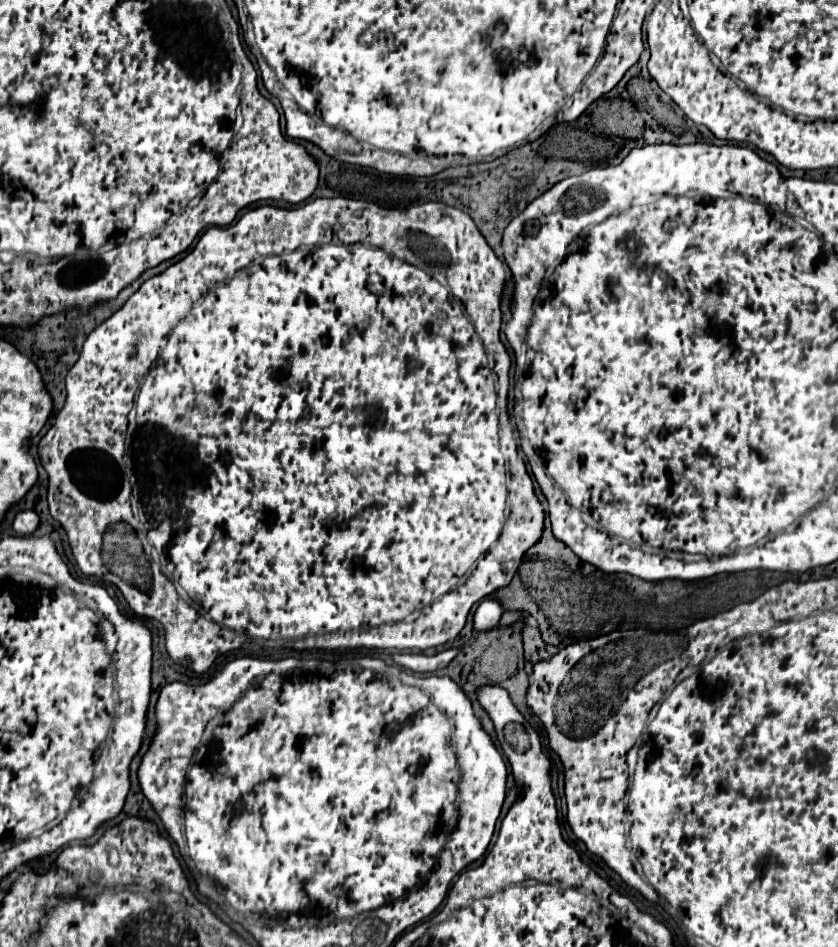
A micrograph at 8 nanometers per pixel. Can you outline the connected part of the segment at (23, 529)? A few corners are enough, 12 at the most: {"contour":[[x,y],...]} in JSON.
{"contour":[[34,510],[20,512],[14,518],[18,534],[34,534],[40,516]]}

